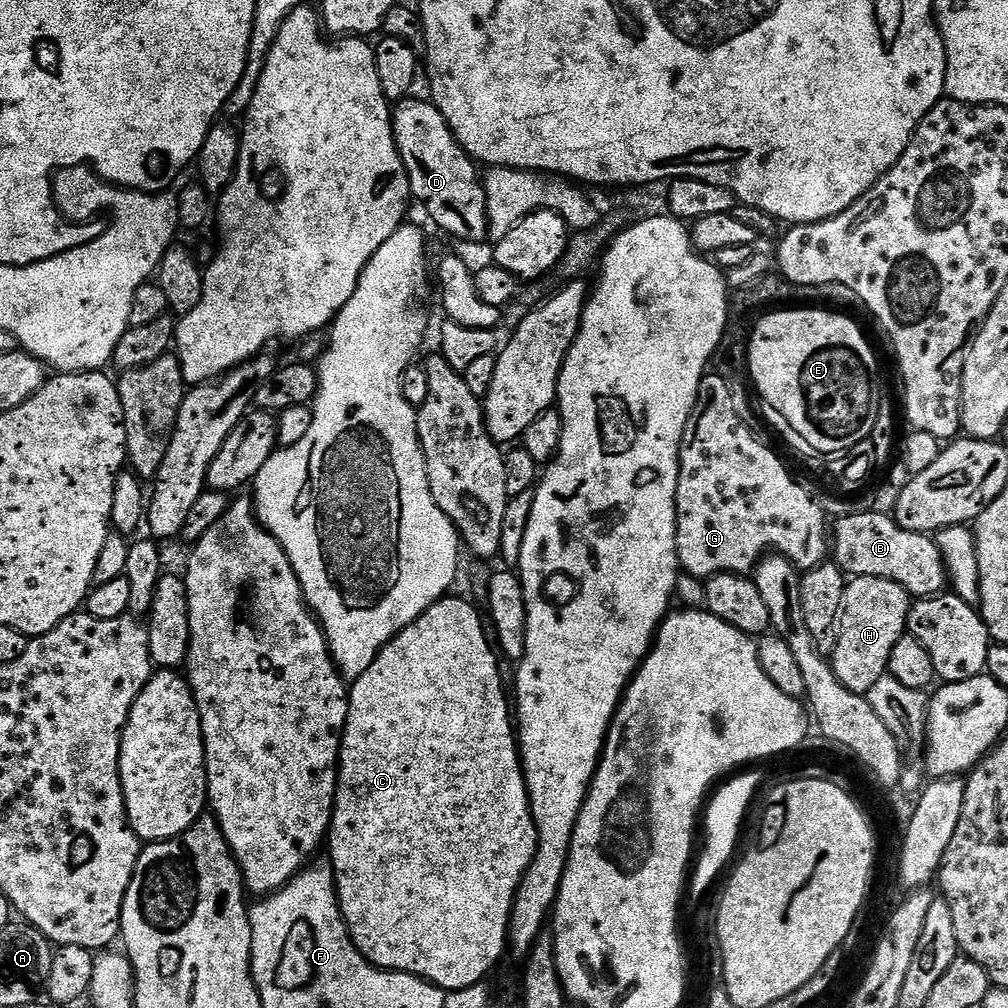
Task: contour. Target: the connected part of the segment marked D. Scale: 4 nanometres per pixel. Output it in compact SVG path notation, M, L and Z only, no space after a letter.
M409 98L399 101L392 108L392 133L394 134L394 152L402 158L406 166L406 174L412 187L411 199L417 200L428 211L428 216L448 236L456 240L465 240L468 244L485 243L488 237L488 220L486 194L482 183L481 173L471 156L464 153L464 148L454 138L446 118L432 103L431 99L416 100Z

